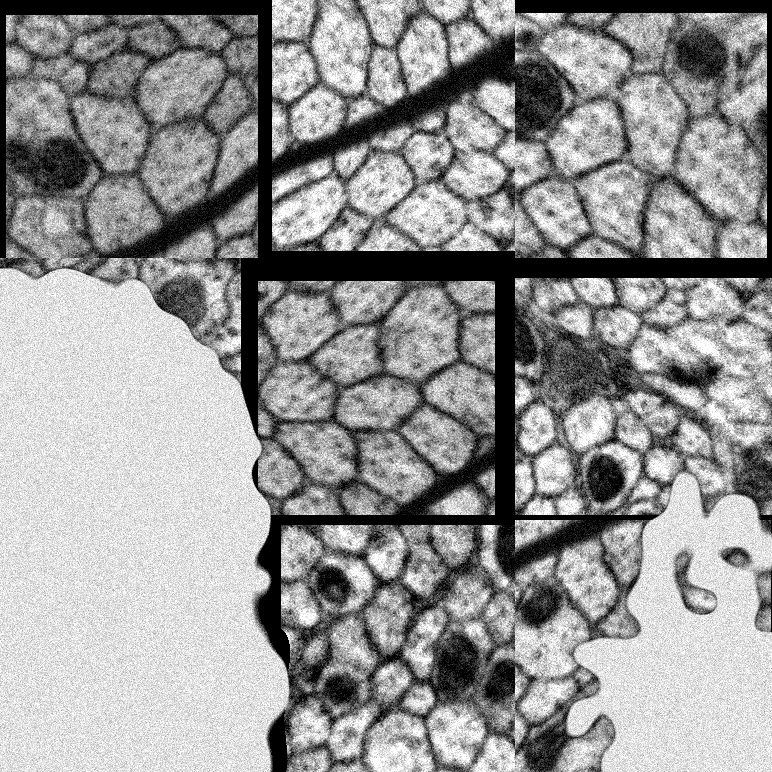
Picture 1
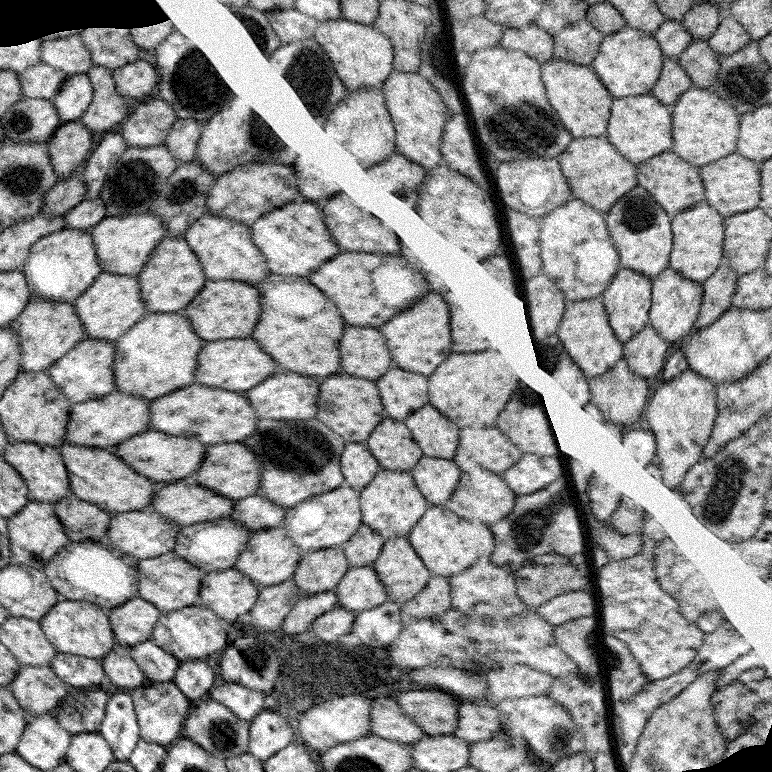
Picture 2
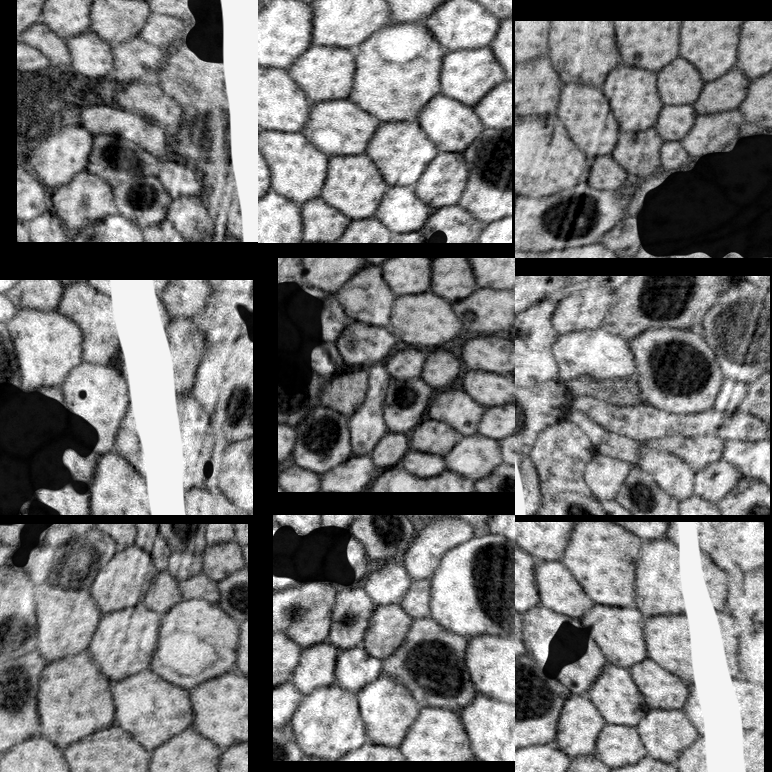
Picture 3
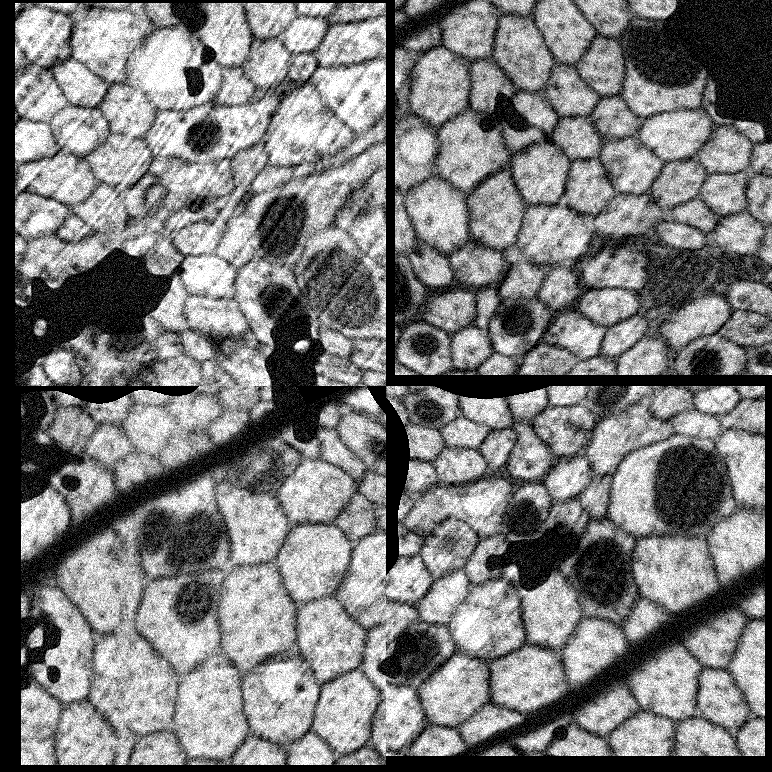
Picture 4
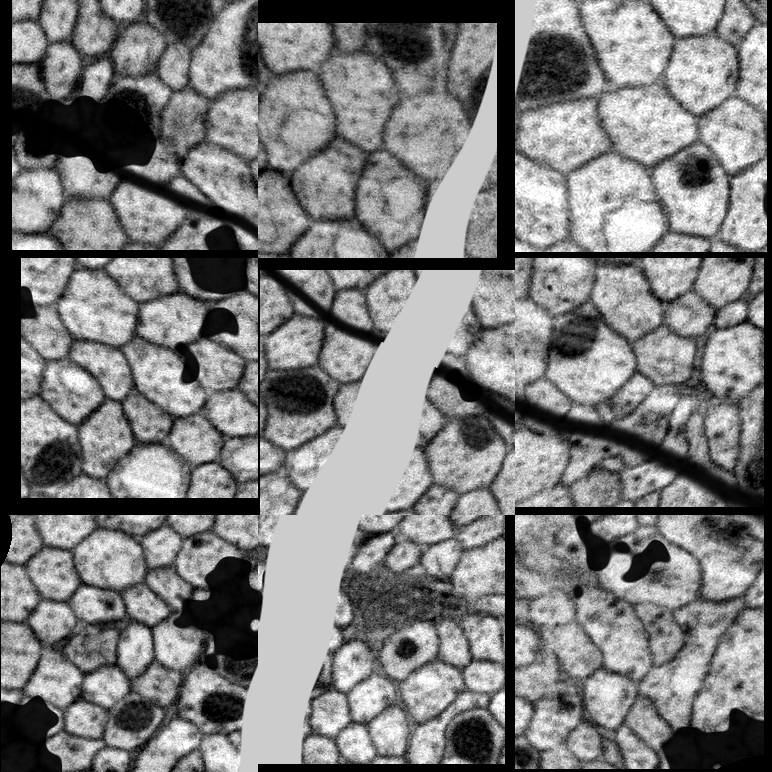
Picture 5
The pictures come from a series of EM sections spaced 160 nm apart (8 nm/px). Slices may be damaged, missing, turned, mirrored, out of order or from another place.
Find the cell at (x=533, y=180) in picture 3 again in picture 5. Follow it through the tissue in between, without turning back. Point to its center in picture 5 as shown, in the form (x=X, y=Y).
(x=594, y=365)

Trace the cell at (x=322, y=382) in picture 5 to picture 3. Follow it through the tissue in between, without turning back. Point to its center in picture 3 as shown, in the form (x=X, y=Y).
(x=517, y=702)

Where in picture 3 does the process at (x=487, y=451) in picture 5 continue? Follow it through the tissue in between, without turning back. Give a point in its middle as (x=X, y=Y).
(x=618, y=746)

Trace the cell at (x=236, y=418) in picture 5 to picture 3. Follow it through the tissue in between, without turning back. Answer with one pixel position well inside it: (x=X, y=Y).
(x=399, y=210)

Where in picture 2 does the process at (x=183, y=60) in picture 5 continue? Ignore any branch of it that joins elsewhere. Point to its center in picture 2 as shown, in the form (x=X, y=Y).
(x=182, y=141)

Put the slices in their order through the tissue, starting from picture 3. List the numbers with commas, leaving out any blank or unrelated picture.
3, 4, 1, 2, 5

